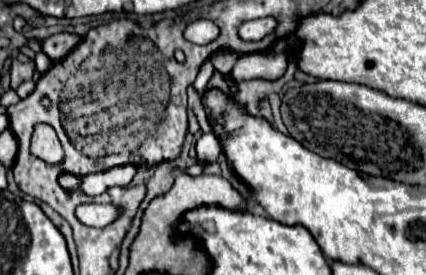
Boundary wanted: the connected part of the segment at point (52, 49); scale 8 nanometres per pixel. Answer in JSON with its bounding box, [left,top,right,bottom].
[42,34,80,62]

